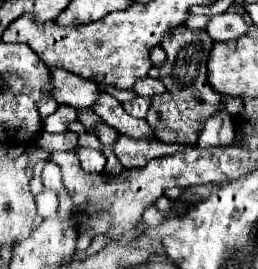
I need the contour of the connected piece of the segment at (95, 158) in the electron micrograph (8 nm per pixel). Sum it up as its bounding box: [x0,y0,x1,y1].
[76,148,106,174]

